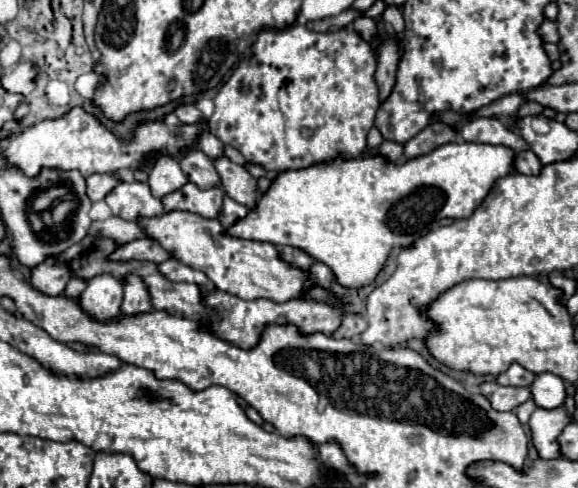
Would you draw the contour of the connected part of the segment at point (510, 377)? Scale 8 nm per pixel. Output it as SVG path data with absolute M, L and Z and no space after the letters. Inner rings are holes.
M511 365L507 371L497 375L497 383L501 385L513 385L513 387L529 387L533 383L535 375L521 365Z

